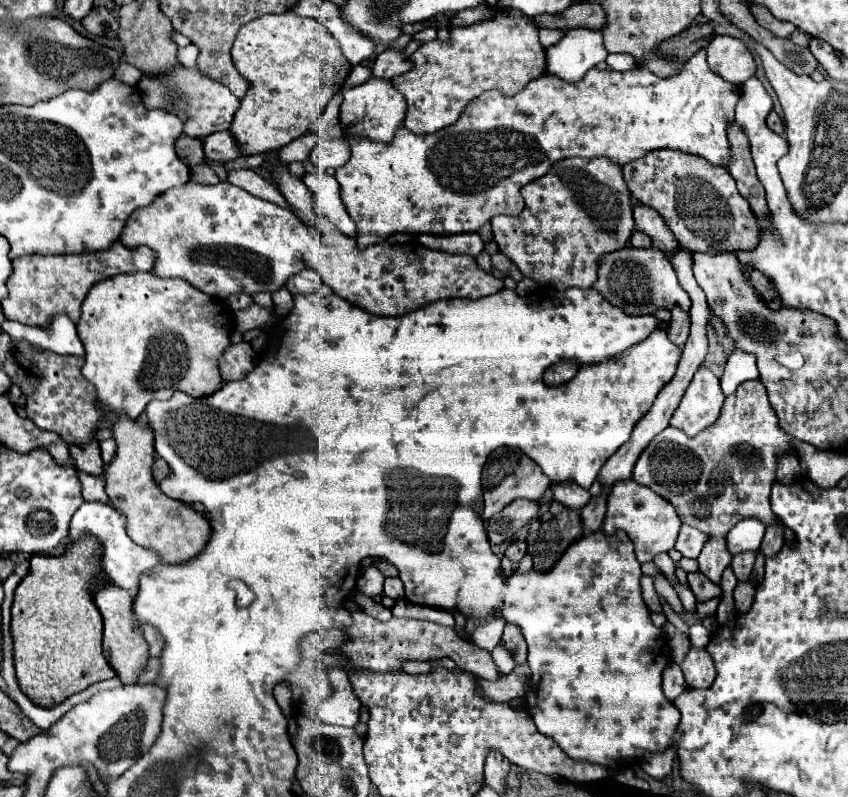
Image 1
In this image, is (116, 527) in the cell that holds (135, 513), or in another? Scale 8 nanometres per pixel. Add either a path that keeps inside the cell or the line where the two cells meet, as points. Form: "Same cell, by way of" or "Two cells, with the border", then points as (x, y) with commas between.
Two cells, with the border (109, 503), (120, 509), (120, 512), (126, 517), (126, 532), (128, 536), (136, 544), (155, 550), (160, 555), (163, 563)

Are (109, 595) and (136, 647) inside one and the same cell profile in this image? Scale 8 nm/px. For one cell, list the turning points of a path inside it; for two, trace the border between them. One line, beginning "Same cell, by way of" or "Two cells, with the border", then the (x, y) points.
Same cell, by way of (128, 620), (130, 644)

